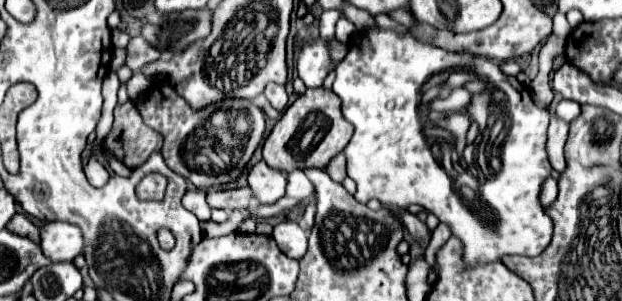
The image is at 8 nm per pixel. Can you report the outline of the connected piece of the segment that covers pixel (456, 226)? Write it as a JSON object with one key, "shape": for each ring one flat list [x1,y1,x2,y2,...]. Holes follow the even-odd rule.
{"shape":[[371,27,367,31,359,31,349,41,349,51,335,69,333,93,339,95,341,99,343,117,355,127,355,133,347,143,347,147,343,149,343,153,347,159,347,175,357,183,355,191,357,201,367,203,371,199,379,199,381,205,389,203,407,207,409,203,417,203,421,207,427,207,427,211,437,215,441,223,449,225,451,233,463,243,465,269,501,261,505,255,537,257,549,245,553,235,553,221,545,213,539,201,543,183,547,177,551,177,553,171,547,155,549,111,539,109,531,99,531,91,525,85,521,85,515,77,501,73,497,63,475,55,461,55,461,53,455,55,451,51,445,51,441,47,435,47,431,43,413,37,409,31,399,33,393,29],[451,67,463,67,467,71,477,73,479,77,485,77,491,85,495,85,499,91,505,93,509,103,509,117,505,117,505,131,499,131,499,135,493,139,493,163,485,167,487,177,479,185,479,195,475,199,463,199,455,191,453,179,435,161,421,131,421,119,419,119,421,87,435,73,447,71]]}

